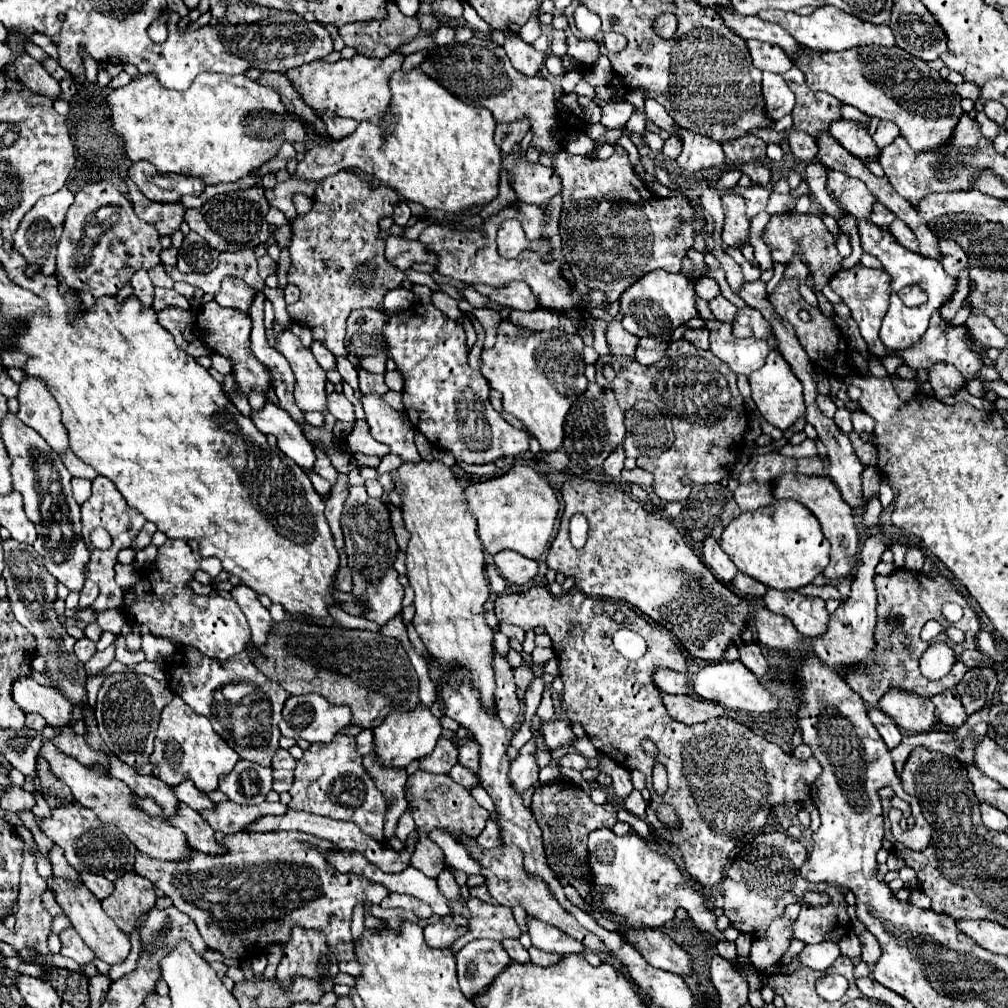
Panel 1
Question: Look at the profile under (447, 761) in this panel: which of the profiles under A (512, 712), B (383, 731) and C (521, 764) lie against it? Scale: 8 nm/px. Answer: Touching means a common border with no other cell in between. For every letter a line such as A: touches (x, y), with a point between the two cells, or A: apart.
A: apart
B: touches (431, 751)
C: apart

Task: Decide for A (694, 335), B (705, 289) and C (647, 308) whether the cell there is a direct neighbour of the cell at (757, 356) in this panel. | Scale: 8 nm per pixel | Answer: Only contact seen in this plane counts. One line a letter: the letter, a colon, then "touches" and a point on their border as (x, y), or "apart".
A: touches (708, 336)
B: touches (702, 296)
C: touches (695, 304)

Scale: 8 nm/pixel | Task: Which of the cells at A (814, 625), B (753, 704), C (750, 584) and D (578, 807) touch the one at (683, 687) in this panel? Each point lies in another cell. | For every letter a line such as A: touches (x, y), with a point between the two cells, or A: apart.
A: apart
B: touches (690, 685)
C: apart
D: apart

